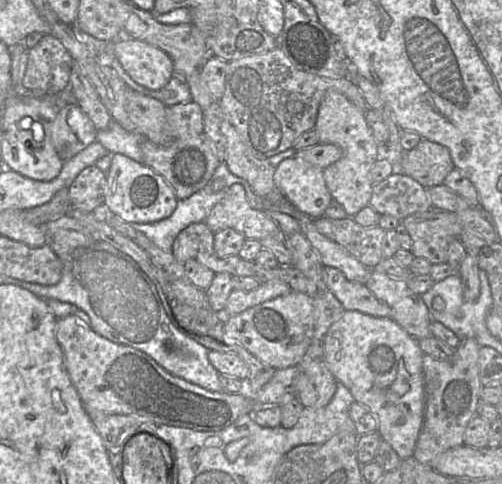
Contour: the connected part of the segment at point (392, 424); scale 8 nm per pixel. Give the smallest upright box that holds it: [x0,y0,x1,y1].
[324,311,425,459]

